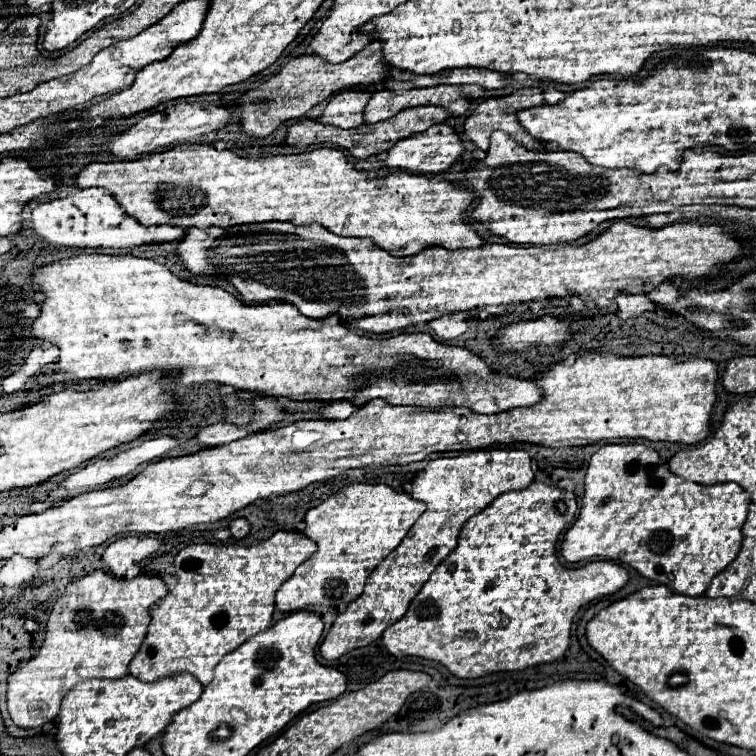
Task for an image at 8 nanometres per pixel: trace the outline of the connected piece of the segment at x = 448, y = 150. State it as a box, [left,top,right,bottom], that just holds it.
[383,123,463,173]

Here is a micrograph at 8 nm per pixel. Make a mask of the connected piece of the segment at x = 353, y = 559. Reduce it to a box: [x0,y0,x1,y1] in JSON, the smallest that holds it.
[275,483,425,613]

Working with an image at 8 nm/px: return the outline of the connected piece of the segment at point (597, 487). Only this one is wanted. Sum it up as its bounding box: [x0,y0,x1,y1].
[561,443,749,595]

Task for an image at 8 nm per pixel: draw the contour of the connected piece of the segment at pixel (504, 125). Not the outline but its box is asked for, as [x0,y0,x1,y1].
[463,89,543,151]

